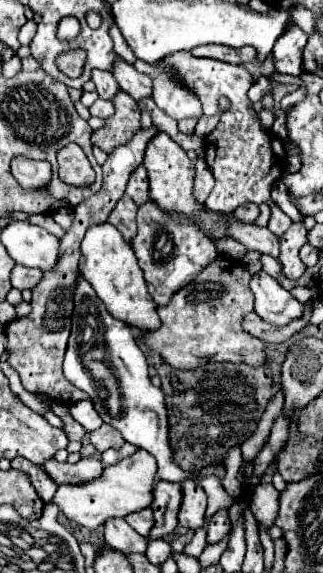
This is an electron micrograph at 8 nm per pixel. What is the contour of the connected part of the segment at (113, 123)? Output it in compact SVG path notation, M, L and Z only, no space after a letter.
M119 90L113 96L113 106L115 114L105 120L103 128L93 130L91 136L93 146L99 146L105 152L111 152L121 144L127 144L141 128L141 110L127 92Z

